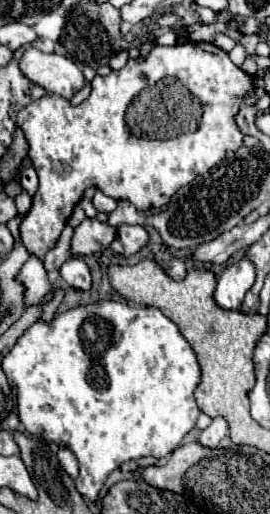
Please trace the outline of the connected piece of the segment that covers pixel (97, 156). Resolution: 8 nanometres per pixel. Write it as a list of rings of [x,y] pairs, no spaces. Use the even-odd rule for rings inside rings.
[[[211,42],[155,46],[147,60],[139,62],[131,58],[125,68],[113,70],[107,76],[95,76],[91,86],[89,98],[77,106],[71,106],[69,100],[61,96],[43,96],[25,106],[17,116],[17,126],[25,132],[29,158],[39,176],[39,190],[33,196],[29,214],[21,222],[21,240],[25,248],[39,258],[57,244],[75,204],[83,198],[85,188],[97,186],[115,200],[129,200],[141,212],[161,208],[179,188],[193,182],[199,174],[209,172],[229,150],[237,150],[243,144],[243,134],[235,126],[233,116],[237,114],[241,100],[251,92],[253,78],[237,68],[229,54]],[[145,88],[147,110],[143,110],[141,120],[135,118],[133,104]]]

